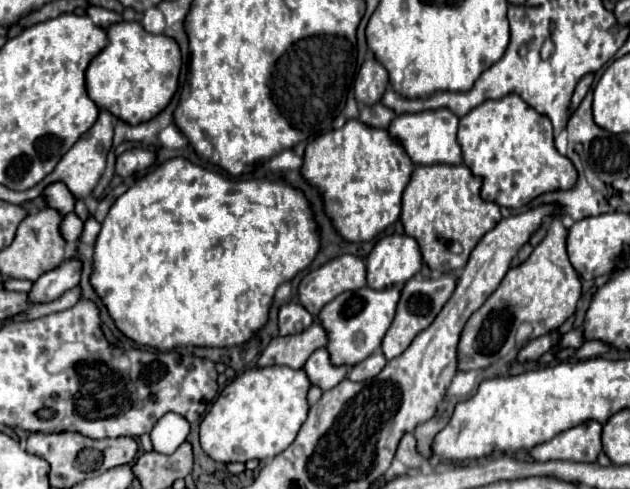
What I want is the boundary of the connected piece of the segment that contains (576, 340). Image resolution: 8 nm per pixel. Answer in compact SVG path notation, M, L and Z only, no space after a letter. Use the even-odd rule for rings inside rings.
M577 328L577 330L571 330L564 334L561 342L559 342L559 346L563 346L563 348L581 348L583 342L585 342L583 328Z

